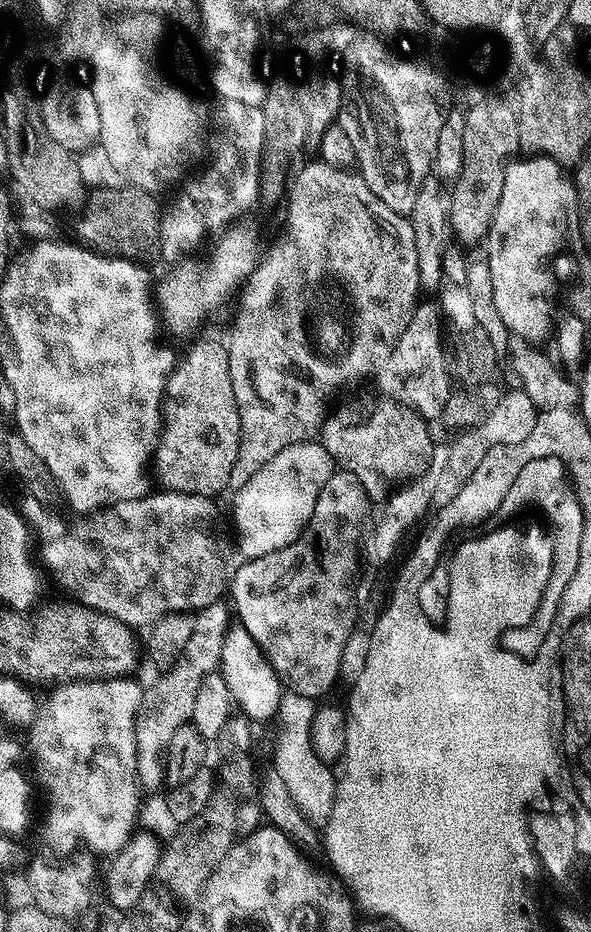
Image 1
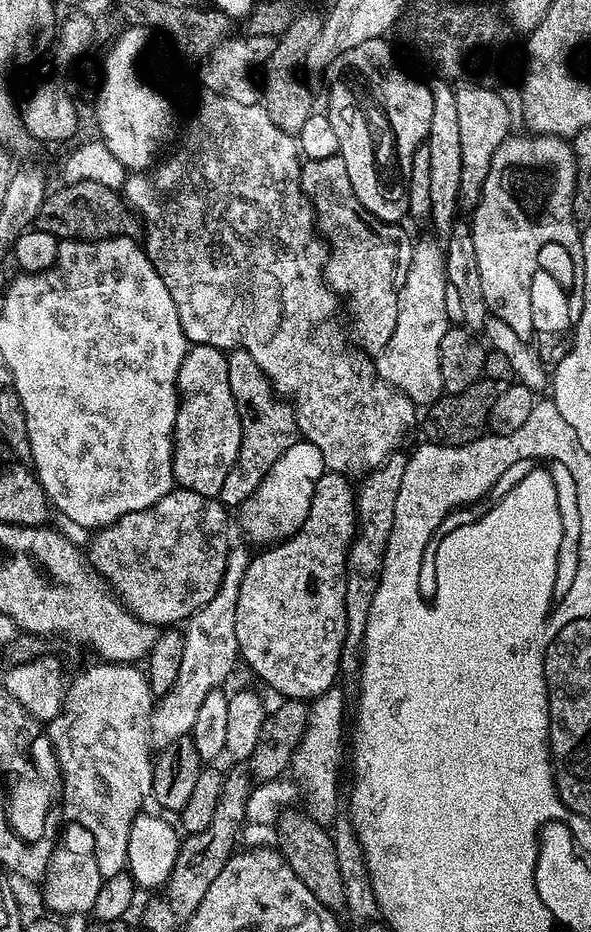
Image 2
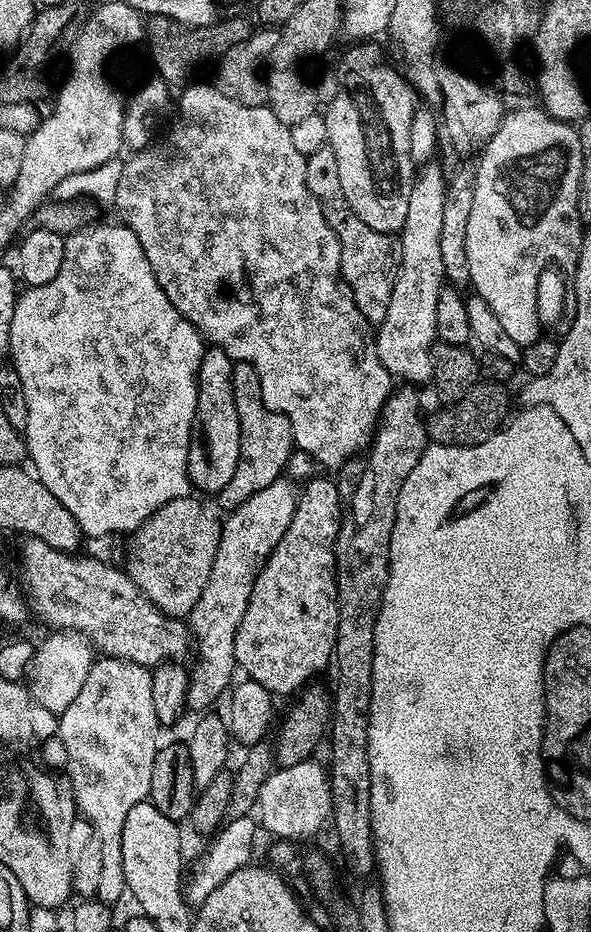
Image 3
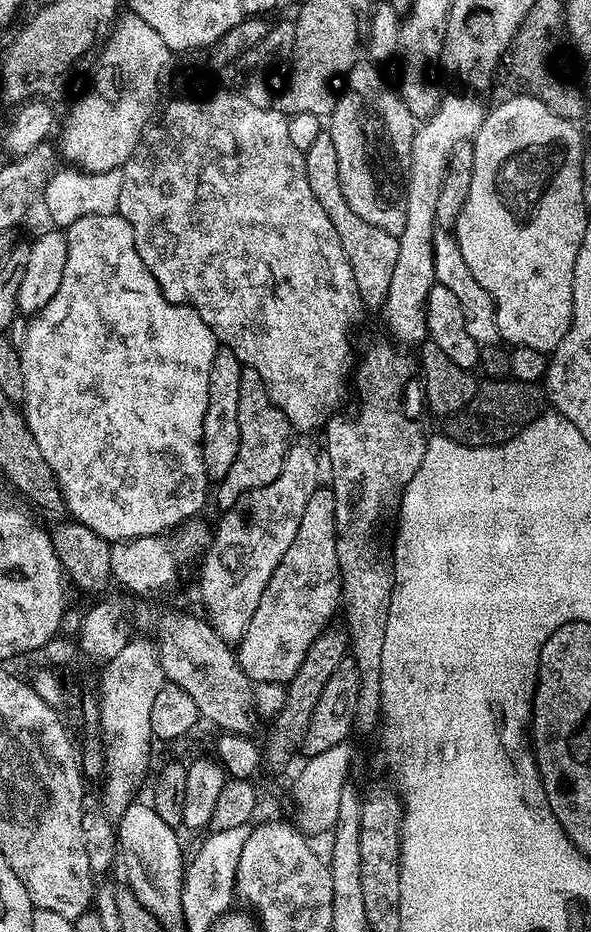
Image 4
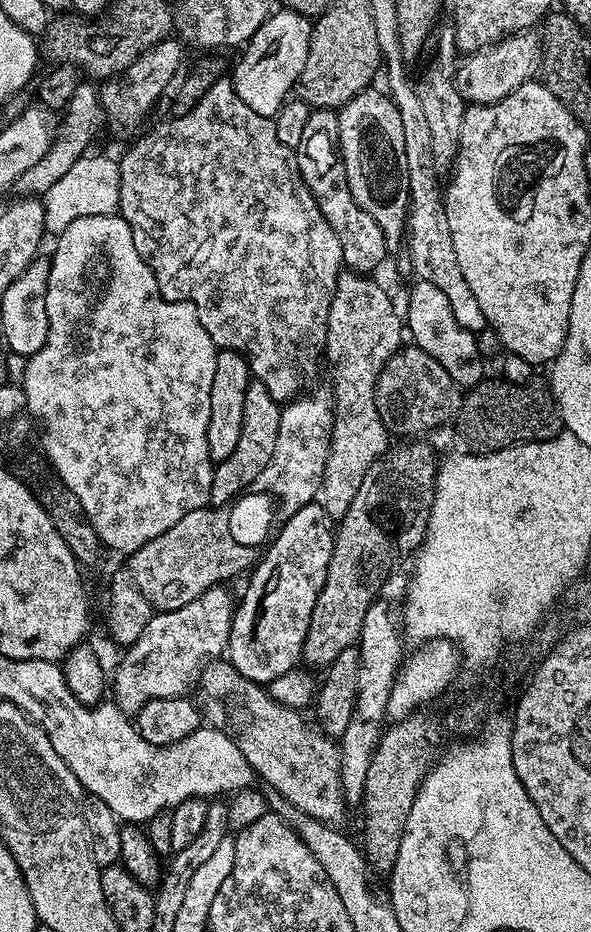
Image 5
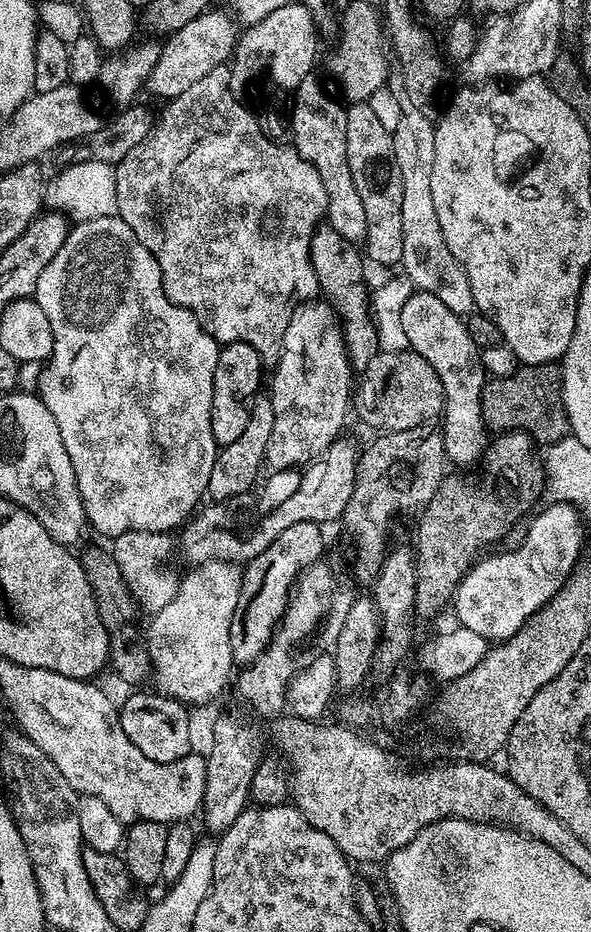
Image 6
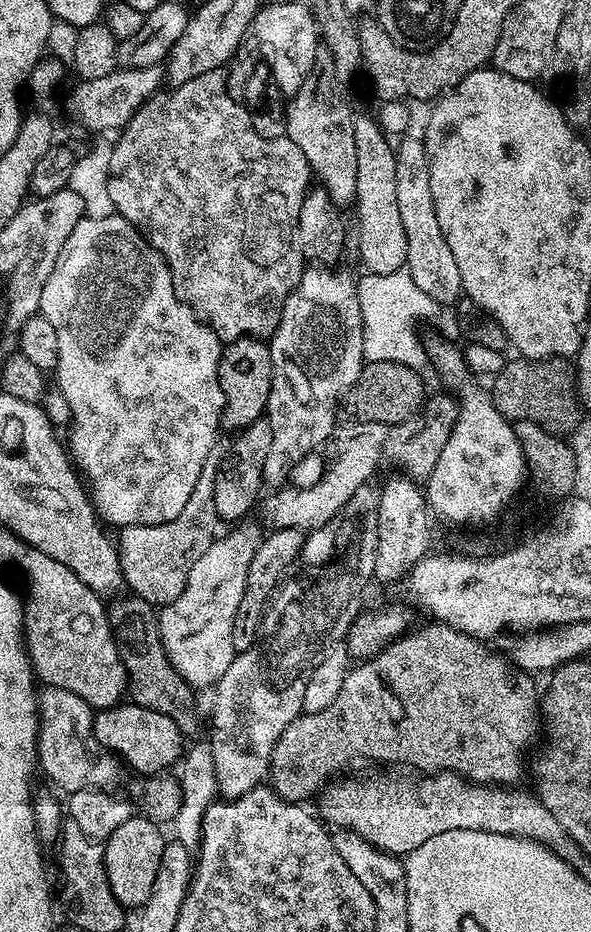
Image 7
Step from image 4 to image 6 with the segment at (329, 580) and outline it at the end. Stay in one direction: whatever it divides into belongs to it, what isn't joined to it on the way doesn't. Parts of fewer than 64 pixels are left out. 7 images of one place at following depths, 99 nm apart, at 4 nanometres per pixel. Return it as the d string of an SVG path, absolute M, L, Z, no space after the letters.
M314 521L299 522L287 527L274 542L243 569L244 581L238 594L238 610L230 626L232 659L237 665L253 664L272 641L276 627L284 616L288 598L300 577L311 564L317 563L324 552L325 529Z

